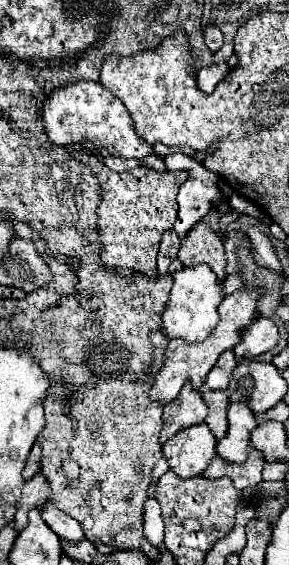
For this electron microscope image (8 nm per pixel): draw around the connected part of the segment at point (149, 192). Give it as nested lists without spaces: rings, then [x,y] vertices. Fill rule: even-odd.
[[[78,154],[82,164],[90,166],[92,174],[102,188],[102,200],[98,204],[98,240],[100,240],[100,264],[106,270],[114,270],[124,280],[130,276],[156,278],[156,256],[162,234],[172,228],[178,214],[176,192],[182,182],[186,182],[186,170],[164,170],[156,172],[152,168],[136,166],[126,172],[112,172],[104,162],[90,154]]]

